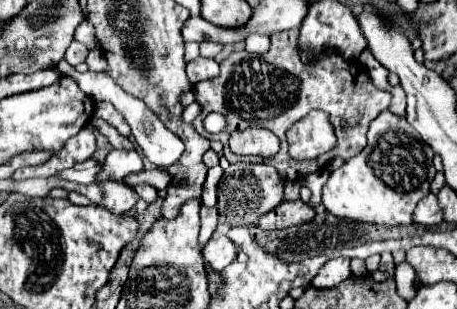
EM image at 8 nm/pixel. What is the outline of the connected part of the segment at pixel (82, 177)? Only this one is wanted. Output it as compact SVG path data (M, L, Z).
M94 166L92 170L74 170L74 168L68 168L68 170L62 170L60 174L56 174L60 180L70 180L70 182L78 182L78 184L92 184L96 174L98 174L100 166Z

